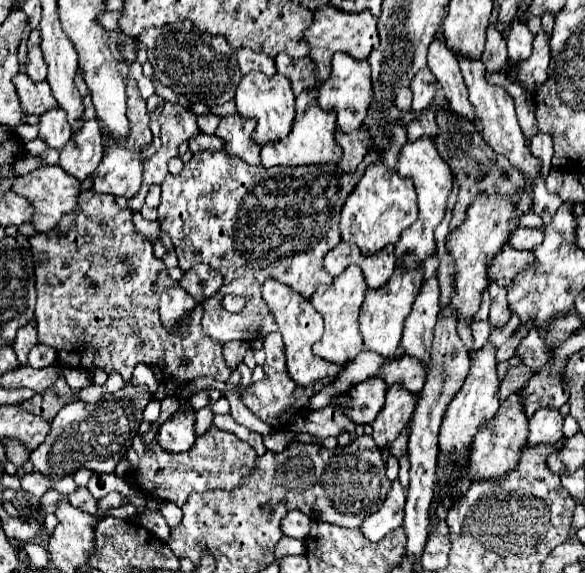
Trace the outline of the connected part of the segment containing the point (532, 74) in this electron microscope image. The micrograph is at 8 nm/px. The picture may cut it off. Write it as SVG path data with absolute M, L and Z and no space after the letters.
M540 30L534 38L534 50L528 60L518 62L520 70L516 78L510 78L516 84L522 84L530 94L534 88L542 86L546 82L546 70L548 70L548 60L550 60L550 42L546 30Z

